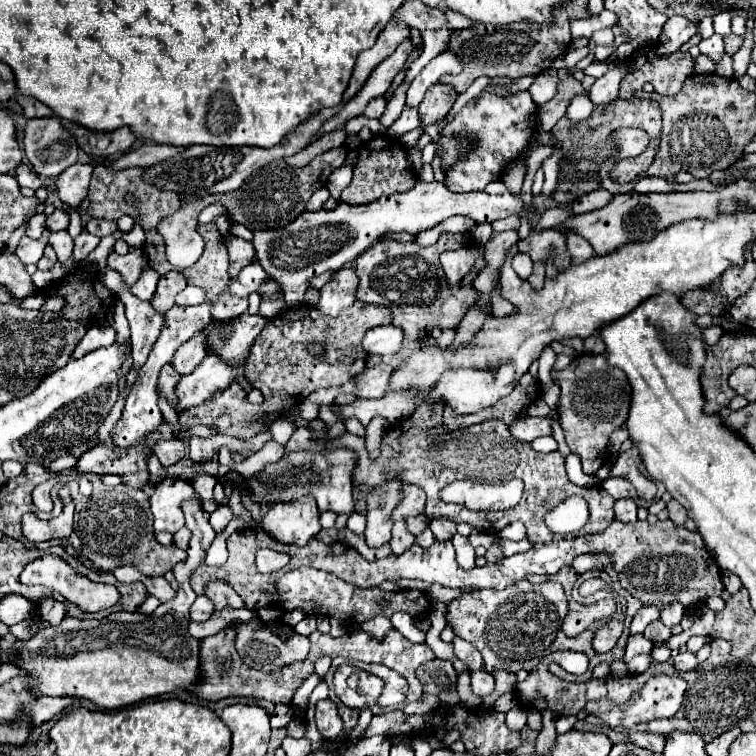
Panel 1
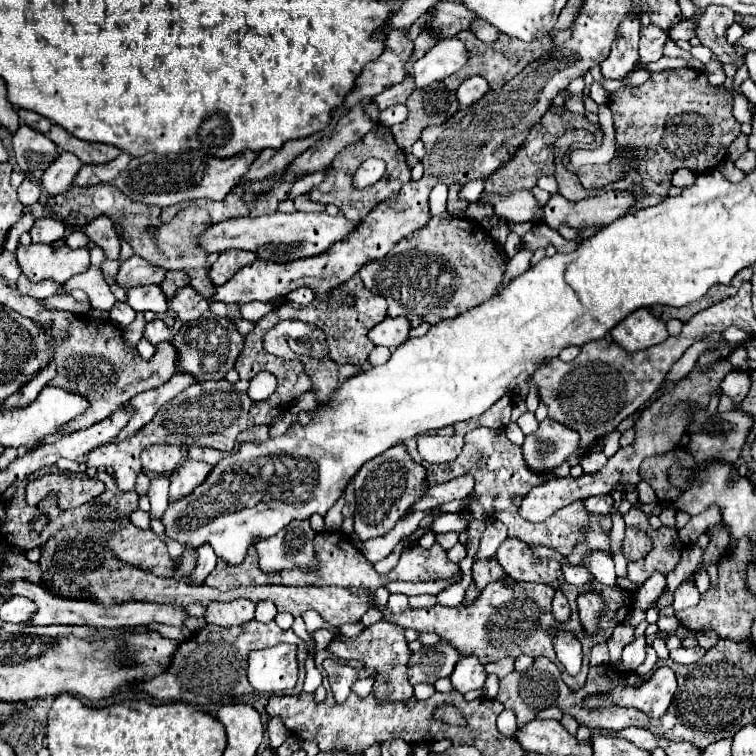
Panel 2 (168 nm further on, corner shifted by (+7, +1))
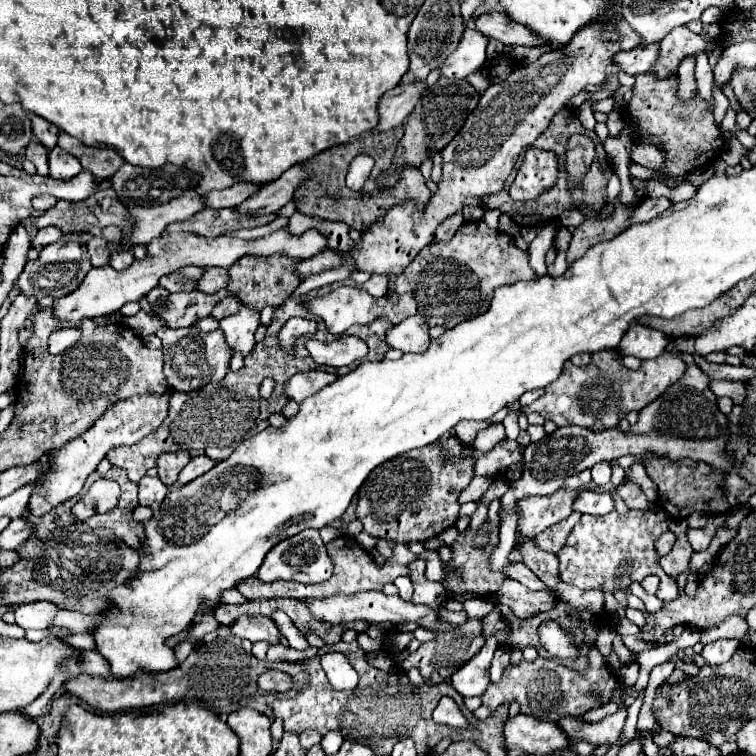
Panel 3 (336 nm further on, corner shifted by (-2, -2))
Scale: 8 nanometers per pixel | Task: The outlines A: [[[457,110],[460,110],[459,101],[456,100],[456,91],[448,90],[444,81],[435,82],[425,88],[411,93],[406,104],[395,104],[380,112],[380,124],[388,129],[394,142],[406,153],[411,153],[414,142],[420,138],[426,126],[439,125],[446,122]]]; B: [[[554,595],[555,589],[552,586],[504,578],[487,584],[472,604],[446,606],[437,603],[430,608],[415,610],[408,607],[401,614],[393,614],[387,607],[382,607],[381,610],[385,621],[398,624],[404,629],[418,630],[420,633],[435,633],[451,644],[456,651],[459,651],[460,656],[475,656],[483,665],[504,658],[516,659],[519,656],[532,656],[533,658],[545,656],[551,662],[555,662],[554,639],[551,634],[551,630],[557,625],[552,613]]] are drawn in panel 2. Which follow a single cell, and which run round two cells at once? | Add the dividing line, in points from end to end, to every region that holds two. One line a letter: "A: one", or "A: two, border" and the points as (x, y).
A: two, border (406, 104), (406, 117), (400, 123), (388, 129)
B: one

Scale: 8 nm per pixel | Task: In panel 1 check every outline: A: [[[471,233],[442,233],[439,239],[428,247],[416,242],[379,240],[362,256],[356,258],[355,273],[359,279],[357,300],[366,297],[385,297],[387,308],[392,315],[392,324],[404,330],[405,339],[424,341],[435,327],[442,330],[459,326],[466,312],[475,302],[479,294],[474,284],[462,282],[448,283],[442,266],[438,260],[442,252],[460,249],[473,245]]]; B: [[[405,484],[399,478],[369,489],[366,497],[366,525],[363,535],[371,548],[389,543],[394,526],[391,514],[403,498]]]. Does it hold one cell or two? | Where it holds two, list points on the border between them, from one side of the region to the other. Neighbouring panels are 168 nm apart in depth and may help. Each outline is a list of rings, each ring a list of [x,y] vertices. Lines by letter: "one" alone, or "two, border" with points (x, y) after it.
A: one
B: one

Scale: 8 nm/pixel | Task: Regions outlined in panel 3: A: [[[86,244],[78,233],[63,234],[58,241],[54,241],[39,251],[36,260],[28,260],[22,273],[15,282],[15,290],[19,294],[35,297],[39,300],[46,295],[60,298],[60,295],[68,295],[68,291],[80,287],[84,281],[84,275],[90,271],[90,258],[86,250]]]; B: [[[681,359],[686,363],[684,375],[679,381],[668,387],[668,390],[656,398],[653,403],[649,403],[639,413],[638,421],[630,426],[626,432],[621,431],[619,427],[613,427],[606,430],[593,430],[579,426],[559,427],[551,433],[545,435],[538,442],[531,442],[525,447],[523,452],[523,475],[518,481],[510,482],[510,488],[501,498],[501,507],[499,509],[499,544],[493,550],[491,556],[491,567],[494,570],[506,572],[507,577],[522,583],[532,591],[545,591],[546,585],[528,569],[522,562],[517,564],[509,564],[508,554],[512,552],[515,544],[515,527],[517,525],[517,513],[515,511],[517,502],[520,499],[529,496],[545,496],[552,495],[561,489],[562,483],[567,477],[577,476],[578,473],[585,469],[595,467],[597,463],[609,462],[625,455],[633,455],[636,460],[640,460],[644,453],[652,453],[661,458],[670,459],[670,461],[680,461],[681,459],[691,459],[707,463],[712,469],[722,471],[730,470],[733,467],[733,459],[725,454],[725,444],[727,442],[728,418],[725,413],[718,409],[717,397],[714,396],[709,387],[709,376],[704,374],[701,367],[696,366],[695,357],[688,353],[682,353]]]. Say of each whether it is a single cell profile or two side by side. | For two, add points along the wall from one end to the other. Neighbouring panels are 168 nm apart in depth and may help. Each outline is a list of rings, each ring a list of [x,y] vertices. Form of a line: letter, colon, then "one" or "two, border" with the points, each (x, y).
A: one
B: one

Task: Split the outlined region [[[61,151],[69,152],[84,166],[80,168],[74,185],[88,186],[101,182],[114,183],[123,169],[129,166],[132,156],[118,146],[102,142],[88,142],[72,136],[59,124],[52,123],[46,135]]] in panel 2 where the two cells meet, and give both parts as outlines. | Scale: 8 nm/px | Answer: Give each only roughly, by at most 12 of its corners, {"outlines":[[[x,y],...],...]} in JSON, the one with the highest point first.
{"outlines":[[[52,123],[46,136],[84,164],[106,164],[118,146],[81,140]],[[122,151],[106,164],[84,164],[74,185],[114,183],[129,166],[131,154]]]}

